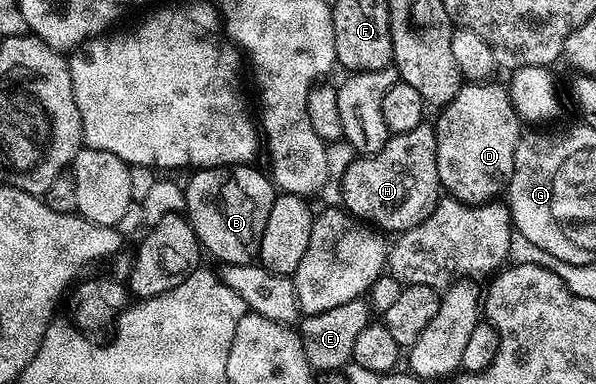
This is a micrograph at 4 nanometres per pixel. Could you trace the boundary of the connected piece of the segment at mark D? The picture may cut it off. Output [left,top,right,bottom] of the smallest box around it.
[433,80,521,206]

